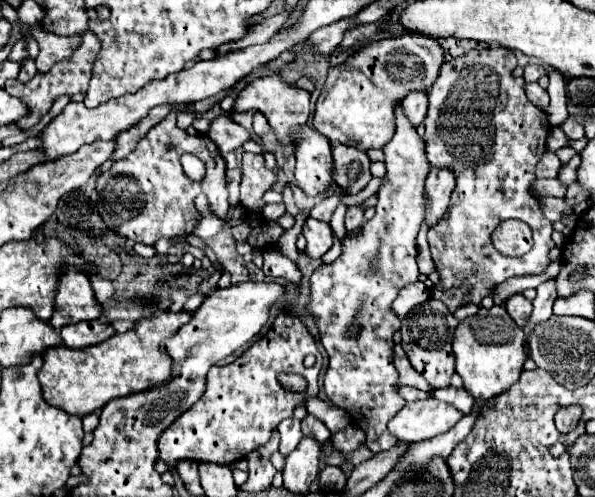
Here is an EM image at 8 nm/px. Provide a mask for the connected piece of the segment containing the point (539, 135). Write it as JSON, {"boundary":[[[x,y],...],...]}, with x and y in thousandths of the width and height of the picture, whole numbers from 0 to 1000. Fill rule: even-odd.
{"boundary":[[[812,97],[812,101],[792,101],[758,125],[748,125],[741,133],[734,165],[721,177],[721,233],[714,237],[714,306],[718,322],[728,334],[751,334],[768,346],[768,374],[758,394],[758,410],[748,427],[748,435],[721,463],[718,487],[724,499],[724,519],[731,527],[731,539],[741,555],[734,588],[724,592],[728,600],[741,604],[758,628],[782,612],[798,608],[808,612],[815,596],[825,592],[825,579],[842,571],[845,563],[859,555],[892,555],[892,551],[913,551],[923,535],[923,503],[933,495],[926,483],[926,447],[909,431],[903,398],[889,386],[889,370],[899,362],[899,330],[916,306],[916,282],[923,270],[923,245],[919,229],[906,221],[896,205],[889,205],[882,189],[882,157],[862,153],[862,141],[869,133],[869,117],[852,97]],[[849,439],[872,439],[886,447],[896,463],[896,499],[872,519],[859,519],[859,531],[852,527],[852,515],[832,511],[832,499],[822,491],[822,475]],[[748,507],[758,515],[761,531],[748,531]]]}

